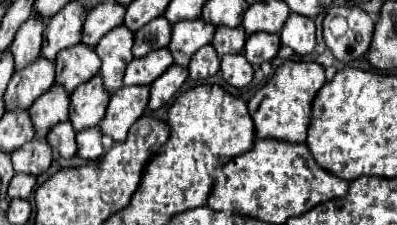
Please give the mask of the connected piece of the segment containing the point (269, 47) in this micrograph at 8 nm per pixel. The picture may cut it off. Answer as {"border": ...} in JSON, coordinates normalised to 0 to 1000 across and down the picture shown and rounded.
{"border":[[[650,142],[625,156],[615,253],[630,289],[660,289],[665,271],[685,271],[705,218],[705,164],[700,151]]]}

